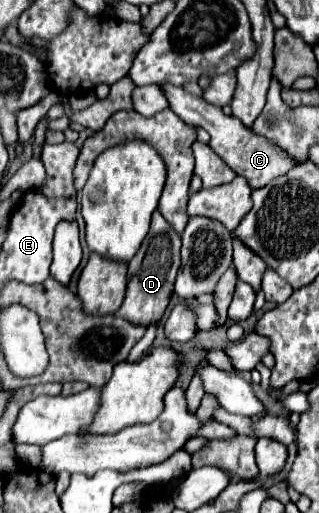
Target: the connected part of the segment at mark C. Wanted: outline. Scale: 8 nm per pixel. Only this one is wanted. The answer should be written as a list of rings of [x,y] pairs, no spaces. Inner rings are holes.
[[[162,84],[162,88],[166,90],[166,98],[168,102],[172,102],[172,110],[186,122],[192,126],[200,126],[210,134],[210,148],[228,164],[232,166],[232,170],[240,176],[244,176],[248,180],[248,184],[252,188],[260,188],[266,186],[272,178],[278,178],[282,174],[286,174],[290,168],[296,166],[296,160],[284,152],[280,146],[276,146],[272,140],[256,134],[252,128],[244,126],[238,118],[234,116],[226,116],[222,112],[222,108],[212,106],[210,102],[204,102],[204,98],[198,98],[194,94],[188,94],[184,88],[180,86],[172,86],[172,84]]]

